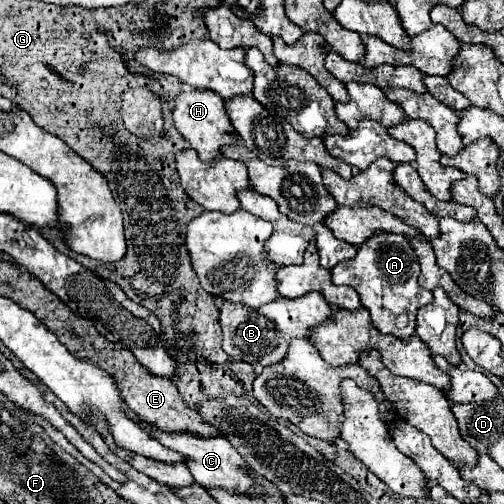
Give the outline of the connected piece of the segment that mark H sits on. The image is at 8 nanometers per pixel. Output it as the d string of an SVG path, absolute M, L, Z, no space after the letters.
M190 89L190 91L180 91L178 97L174 99L174 109L172 109L172 119L180 135L190 143L192 149L198 151L198 157L204 161L212 161L220 155L220 147L232 145L238 139L238 133L234 131L232 123L228 121L226 109L224 109L224 99L212 91L200 91L200 89Z

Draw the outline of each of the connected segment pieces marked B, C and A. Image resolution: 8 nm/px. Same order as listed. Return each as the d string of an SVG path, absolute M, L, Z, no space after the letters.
M306 293L304 297L296 299L278 297L260 309L248 309L248 305L224 301L220 307L220 327L224 331L222 349L232 359L246 361L256 367L266 367L284 359L292 337L308 337L308 327L322 323L326 317L330 317L330 313L332 309L320 293Z
M142 423L142 427L152 433L162 445L166 445L172 451L178 451L182 455L186 455L186 465L194 477L194 481L198 485L202 485L204 489L224 489L224 491L236 491L248 497L262 497L266 493L266 489L262 485L256 483L258 473L254 469L250 469L250 465L244 463L244 457L240 457L240 453L236 453L236 449L232 449L230 441L224 437L212 437L212 439L202 439L196 437L192 433L160 433L156 427Z
M376 231L362 245L354 259L348 259L332 269L332 283L350 285L358 291L362 305L370 311L372 325L382 333L392 333L408 339L416 329L416 311L432 303L432 293L418 287L420 263L410 247L410 241L396 233Z

